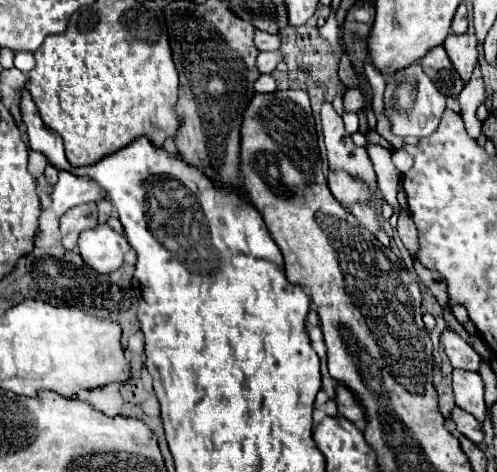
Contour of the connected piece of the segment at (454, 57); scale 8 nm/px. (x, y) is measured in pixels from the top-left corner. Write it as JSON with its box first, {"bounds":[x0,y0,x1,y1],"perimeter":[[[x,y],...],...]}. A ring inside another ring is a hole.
{"bounds":[443,34,479,84],"perimeter":[[[451,34],[451,36],[447,36],[443,46],[445,46],[455,70],[459,72],[461,80],[467,84],[469,78],[471,78],[471,72],[475,68],[477,56],[479,56],[475,36],[469,36],[469,34],[455,36],[455,34]]]}

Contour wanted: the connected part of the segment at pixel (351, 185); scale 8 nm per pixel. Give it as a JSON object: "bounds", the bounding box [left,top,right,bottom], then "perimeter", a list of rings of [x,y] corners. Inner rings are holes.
{"bounds":[329,170,369,210],"perimeter":[[[329,170],[329,188],[335,200],[347,210],[353,202],[365,202],[365,198],[369,198],[365,182],[357,182],[357,178],[349,178],[349,174],[333,174],[333,170]]]}

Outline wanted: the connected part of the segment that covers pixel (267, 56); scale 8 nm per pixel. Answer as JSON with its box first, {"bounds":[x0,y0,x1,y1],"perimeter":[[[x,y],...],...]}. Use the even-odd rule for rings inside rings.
{"bounds":[257,52,283,74],"perimeter":[[[261,52],[257,56],[257,70],[261,74],[271,74],[281,60],[283,60],[283,56],[279,52]]]}

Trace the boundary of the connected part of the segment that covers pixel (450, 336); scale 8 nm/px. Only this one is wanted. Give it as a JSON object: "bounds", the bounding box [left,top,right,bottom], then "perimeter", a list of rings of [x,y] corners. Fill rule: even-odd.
{"bounds":[441,330,481,372],"perimeter":[[[445,330],[441,334],[441,342],[445,346],[445,352],[447,352],[453,368],[471,370],[471,372],[477,372],[479,370],[479,366],[481,366],[479,354],[461,336],[457,336],[451,330]]]}

